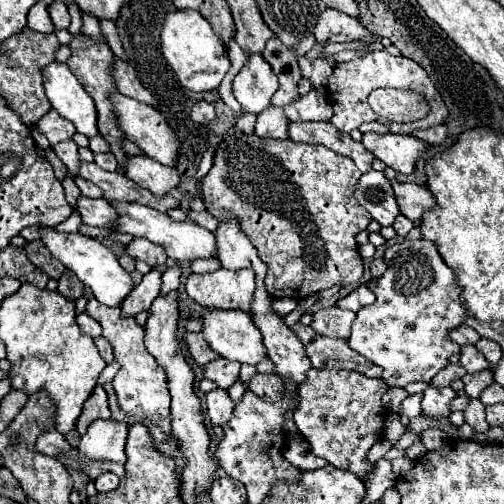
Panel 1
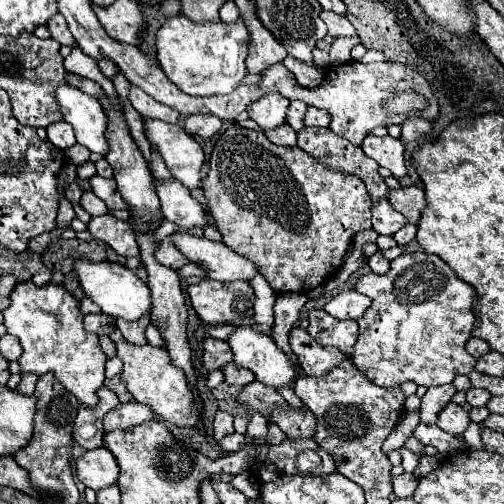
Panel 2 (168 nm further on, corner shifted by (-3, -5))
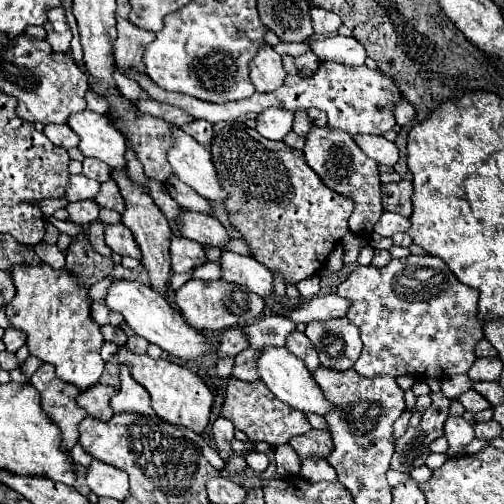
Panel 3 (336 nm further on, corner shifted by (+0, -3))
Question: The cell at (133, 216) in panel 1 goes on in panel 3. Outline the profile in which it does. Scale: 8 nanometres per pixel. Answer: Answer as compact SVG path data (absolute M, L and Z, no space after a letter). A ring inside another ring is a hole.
M223 251L221 257L223 279L249 287L253 293L267 299L273 293L273 273L253 257L243 257L231 251Z

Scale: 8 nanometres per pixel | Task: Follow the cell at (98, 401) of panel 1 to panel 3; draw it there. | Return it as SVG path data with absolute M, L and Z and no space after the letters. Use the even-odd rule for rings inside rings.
M97 383L97 385L93 385L93 387L79 393L77 405L83 407L91 417L109 421L113 417L113 409L109 407L109 399L111 399L113 393L115 393L113 387Z

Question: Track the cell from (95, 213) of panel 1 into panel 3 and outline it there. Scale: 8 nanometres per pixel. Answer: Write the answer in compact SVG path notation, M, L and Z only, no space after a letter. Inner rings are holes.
M117 223L117 225L107 225L105 227L105 243L119 255L127 255L127 257L133 257L133 259L139 259L141 261L141 251L139 251L139 245L133 237L133 233L123 225L123 223Z

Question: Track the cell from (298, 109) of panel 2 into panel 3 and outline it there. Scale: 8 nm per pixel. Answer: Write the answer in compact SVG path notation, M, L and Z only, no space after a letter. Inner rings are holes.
M297 111L297 113L295 113L295 121L293 121L293 131L295 131L297 135L305 135L305 133L309 133L311 129L313 129L313 123L309 121L307 113L305 113L305 111Z

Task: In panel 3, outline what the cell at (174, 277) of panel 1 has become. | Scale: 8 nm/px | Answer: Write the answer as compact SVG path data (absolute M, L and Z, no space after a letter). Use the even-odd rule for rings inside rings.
M205 263L193 271L193 279L221 279L221 265L219 263Z

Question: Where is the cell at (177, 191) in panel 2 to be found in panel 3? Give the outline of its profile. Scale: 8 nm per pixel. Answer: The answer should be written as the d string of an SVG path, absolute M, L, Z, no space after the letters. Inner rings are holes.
M183 211L179 231L187 239L193 239L205 247L219 247L221 251L225 251L227 243L233 239L215 217L193 211Z

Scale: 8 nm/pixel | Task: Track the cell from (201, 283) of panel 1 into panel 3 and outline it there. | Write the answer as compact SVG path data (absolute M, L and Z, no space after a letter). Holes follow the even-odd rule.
M189 279L181 289L175 291L175 305L181 311L183 319L193 327L223 331L223 329L233 329L233 327L243 327L253 323L263 313L265 301L253 291L249 291L247 287L227 283L223 279L219 281Z

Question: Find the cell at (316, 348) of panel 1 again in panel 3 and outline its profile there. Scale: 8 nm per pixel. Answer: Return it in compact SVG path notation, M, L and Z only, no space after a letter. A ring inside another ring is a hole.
M293 331L289 337L287 337L287 345L285 345L295 357L299 357L305 367L309 371L315 371L319 367L319 359L317 359L317 351L313 347L313 343L299 331Z

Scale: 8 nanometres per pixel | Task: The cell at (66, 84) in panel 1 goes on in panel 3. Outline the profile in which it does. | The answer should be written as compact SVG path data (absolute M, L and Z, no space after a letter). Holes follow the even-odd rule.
M85 109L69 117L69 127L81 137L79 149L85 157L101 159L111 169L125 169L125 137L109 125L105 115Z

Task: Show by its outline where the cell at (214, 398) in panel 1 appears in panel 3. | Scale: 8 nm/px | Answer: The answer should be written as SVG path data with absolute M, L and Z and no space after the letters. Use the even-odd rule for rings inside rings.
M219 417L215 423L213 423L213 437L215 437L215 443L217 443L217 449L219 449L219 455L223 457L225 463L231 461L233 457L233 451L231 451L231 441L235 439L235 427L229 419L223 419Z

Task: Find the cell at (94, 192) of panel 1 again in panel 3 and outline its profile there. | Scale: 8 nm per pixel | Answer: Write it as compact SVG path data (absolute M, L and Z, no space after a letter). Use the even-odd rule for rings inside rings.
M91 199L67 203L65 209L69 213L69 221L73 221L77 225L89 225L89 223L97 221L97 217L99 217L99 205Z

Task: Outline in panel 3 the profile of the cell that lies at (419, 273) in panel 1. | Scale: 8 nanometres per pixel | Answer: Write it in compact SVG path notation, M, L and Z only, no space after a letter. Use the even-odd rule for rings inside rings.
M411 255L385 267L357 267L339 285L337 295L351 301L347 319L361 331L363 353L353 365L365 377L419 375L445 379L467 373L475 363L475 345L483 339L477 317L479 293L463 285L443 259Z

